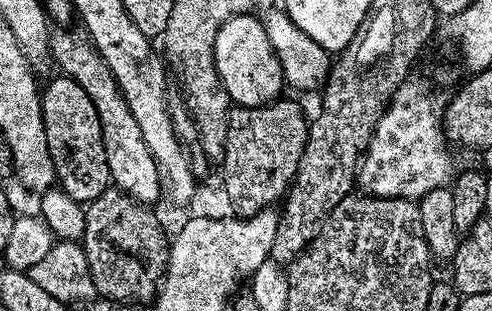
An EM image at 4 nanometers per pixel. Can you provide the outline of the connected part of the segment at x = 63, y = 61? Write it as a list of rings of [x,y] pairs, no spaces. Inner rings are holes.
[[[55,32],[52,37],[52,57],[58,60],[58,65],[62,68],[59,70],[65,76],[71,77],[76,83],[80,83],[80,87],[84,87],[88,99],[92,99],[92,103],[96,107],[96,115],[100,115],[100,127],[102,128],[102,138],[104,139],[104,155],[108,159],[111,182],[128,194],[131,200],[145,207],[153,206],[153,201],[158,196],[163,196],[164,186],[162,177],[158,174],[156,159],[148,151],[148,143],[144,143],[144,131],[140,131],[140,123],[136,123],[136,115],[132,115],[122,90],[118,88],[116,79],[110,74],[110,69],[102,62],[102,56],[99,55],[98,50],[90,44],[90,38],[81,32],[78,33]]]

